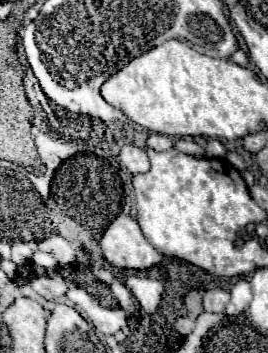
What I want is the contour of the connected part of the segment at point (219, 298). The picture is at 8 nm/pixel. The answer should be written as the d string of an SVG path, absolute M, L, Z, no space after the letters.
M210 289L204 293L204 311L222 313L230 301L230 293L224 289Z

